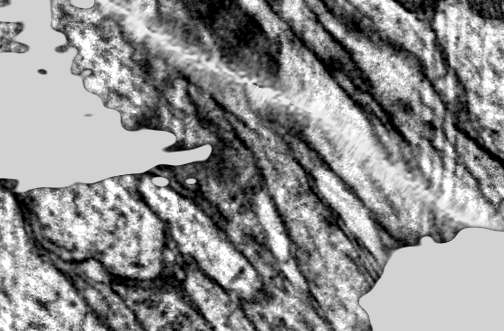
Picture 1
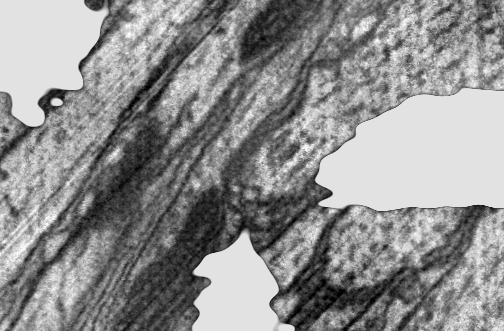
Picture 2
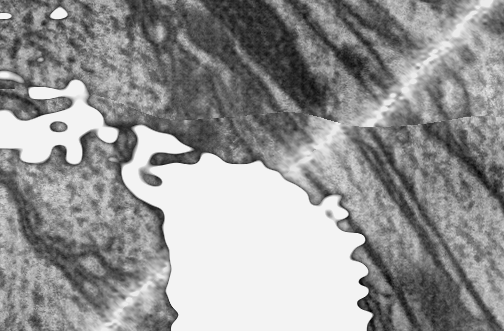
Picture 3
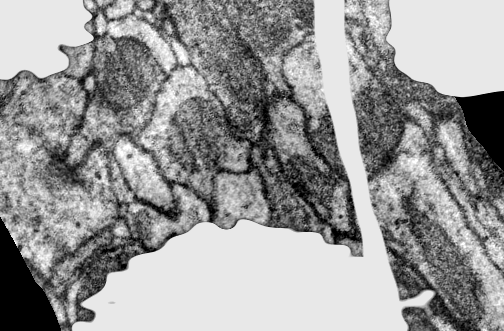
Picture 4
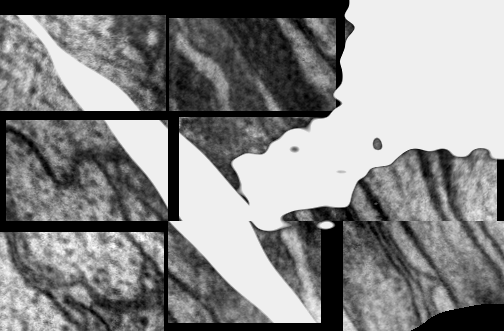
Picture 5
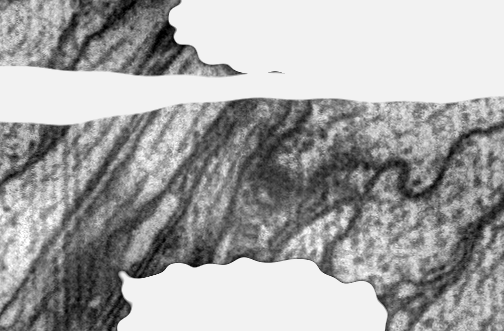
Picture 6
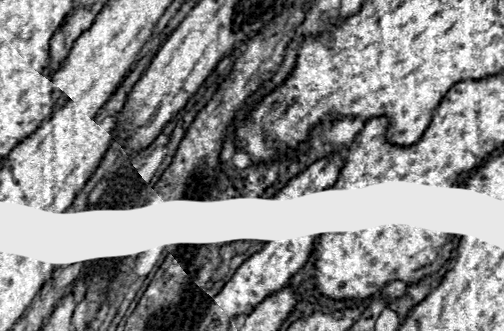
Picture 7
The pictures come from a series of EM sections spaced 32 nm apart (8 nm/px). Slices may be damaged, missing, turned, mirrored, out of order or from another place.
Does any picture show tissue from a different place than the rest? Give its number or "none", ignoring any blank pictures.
4

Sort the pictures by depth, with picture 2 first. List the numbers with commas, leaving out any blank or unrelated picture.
2, 7, 6, 1, 3, 5

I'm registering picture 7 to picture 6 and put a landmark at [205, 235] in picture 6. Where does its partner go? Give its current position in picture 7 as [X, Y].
[196, 184]

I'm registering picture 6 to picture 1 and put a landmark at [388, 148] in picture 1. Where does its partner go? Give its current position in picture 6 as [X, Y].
[120, 160]

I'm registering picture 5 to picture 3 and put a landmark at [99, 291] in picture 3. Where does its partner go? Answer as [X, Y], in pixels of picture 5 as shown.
[87, 321]

